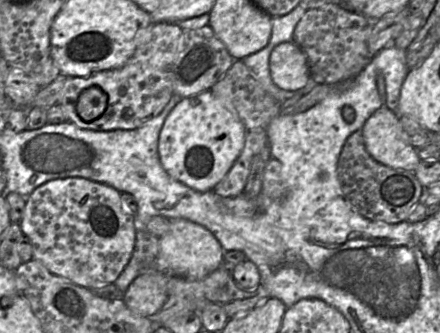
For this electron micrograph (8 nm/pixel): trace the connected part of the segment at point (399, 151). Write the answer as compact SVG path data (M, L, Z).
M381 106L361 129L367 152L379 163L414 172L420 162L400 124L397 114Z

